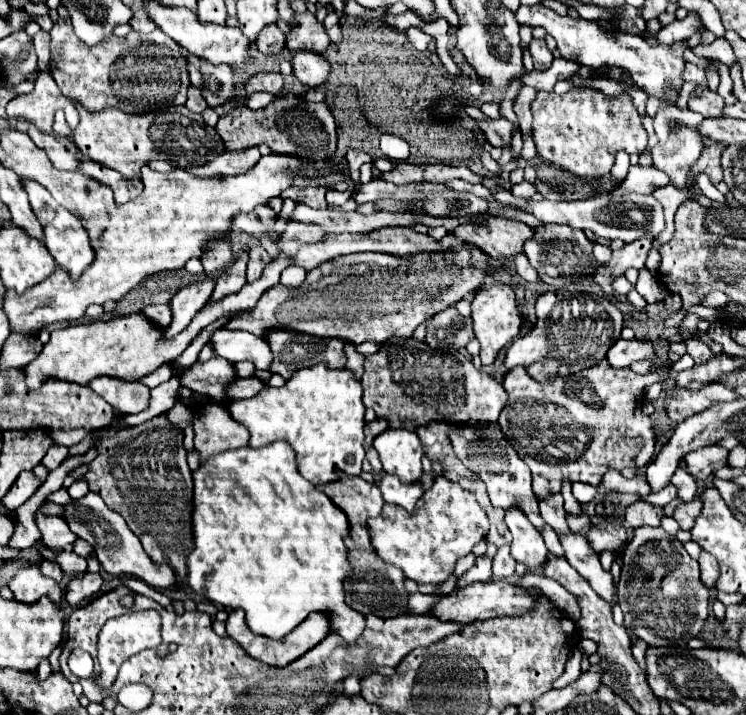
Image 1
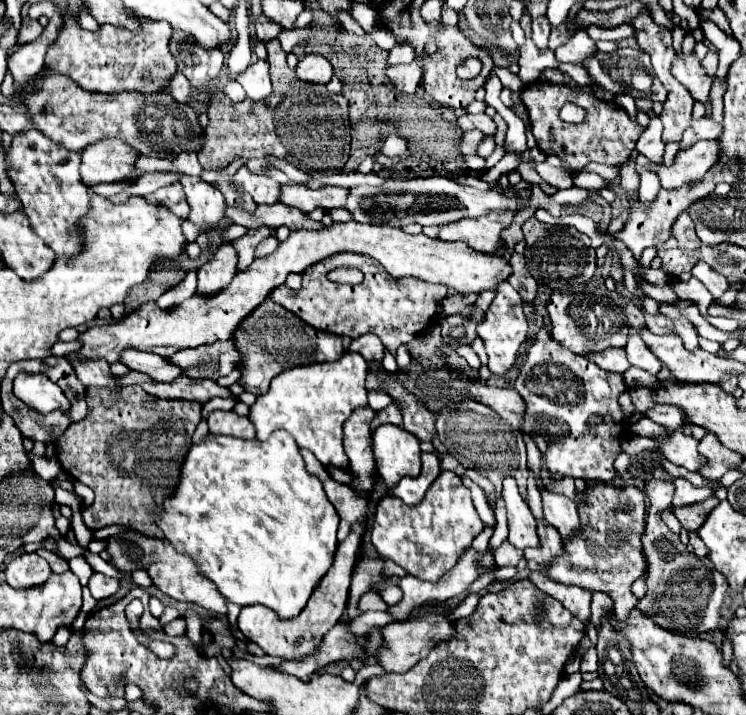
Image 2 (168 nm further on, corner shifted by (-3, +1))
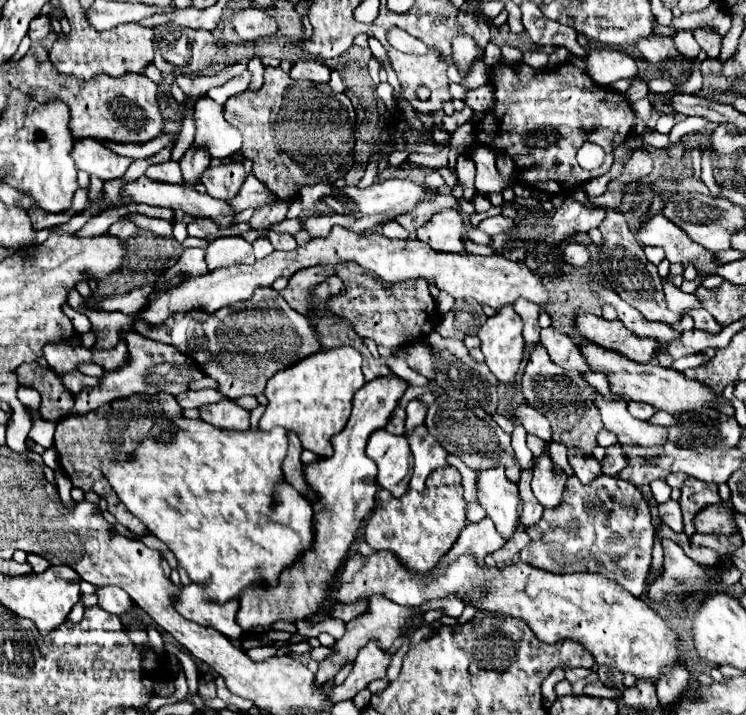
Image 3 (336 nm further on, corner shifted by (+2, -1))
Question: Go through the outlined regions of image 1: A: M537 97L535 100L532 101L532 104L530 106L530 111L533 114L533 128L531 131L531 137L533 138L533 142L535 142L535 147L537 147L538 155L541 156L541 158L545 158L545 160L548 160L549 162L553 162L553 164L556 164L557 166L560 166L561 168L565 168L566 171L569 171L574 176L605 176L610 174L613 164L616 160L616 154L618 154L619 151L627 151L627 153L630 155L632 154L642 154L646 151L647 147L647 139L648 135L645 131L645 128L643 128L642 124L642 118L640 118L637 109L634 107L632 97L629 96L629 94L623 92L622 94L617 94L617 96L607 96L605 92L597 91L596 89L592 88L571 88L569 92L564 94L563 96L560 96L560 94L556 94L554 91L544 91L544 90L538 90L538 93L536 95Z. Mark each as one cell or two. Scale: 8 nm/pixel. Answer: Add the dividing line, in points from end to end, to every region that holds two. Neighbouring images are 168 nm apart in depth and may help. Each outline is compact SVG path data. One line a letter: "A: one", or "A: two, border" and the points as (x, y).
A: one

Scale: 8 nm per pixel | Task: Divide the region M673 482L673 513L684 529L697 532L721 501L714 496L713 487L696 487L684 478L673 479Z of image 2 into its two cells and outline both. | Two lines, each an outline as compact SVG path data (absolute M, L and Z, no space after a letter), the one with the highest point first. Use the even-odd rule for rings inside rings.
M684 478L673 479L673 482L675 485L675 493L671 504L675 507L693 505L693 503L699 503L714 496L713 487L696 487Z
M715 496L709 497L699 503L686 505L685 507L674 507L673 513L680 521L682 527L687 531L697 532L702 527L703 522L710 516L710 512L720 504Z

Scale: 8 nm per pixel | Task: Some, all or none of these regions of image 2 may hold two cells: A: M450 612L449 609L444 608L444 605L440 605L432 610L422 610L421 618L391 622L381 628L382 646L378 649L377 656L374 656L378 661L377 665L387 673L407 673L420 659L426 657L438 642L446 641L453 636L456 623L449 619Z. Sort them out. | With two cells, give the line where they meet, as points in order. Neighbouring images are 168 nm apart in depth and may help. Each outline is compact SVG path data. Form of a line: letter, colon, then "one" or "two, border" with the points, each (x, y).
A: one

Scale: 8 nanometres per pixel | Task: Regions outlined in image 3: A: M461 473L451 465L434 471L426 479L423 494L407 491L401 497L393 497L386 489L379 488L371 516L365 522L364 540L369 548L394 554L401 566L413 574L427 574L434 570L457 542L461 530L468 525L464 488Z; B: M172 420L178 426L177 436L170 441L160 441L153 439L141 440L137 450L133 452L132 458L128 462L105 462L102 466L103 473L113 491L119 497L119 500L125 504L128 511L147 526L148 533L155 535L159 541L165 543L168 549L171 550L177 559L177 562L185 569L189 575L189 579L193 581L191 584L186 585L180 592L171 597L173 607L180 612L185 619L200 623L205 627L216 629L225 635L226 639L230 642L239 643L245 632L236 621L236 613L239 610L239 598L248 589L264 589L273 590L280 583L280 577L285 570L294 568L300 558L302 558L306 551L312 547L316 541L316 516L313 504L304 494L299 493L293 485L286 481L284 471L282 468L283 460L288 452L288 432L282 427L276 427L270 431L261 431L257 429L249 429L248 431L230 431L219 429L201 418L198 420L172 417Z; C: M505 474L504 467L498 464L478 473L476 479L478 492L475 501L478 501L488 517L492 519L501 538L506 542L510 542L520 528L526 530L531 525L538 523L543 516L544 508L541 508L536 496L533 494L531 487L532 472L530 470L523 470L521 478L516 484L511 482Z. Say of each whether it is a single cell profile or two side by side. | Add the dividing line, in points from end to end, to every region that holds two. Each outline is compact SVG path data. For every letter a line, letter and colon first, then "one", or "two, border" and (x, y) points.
A: one
B: two, border (193, 582), (214, 601), (223, 602), (228, 598), (238, 598)
C: two, border (516, 484), (520, 502), (519, 522), (522, 527)

